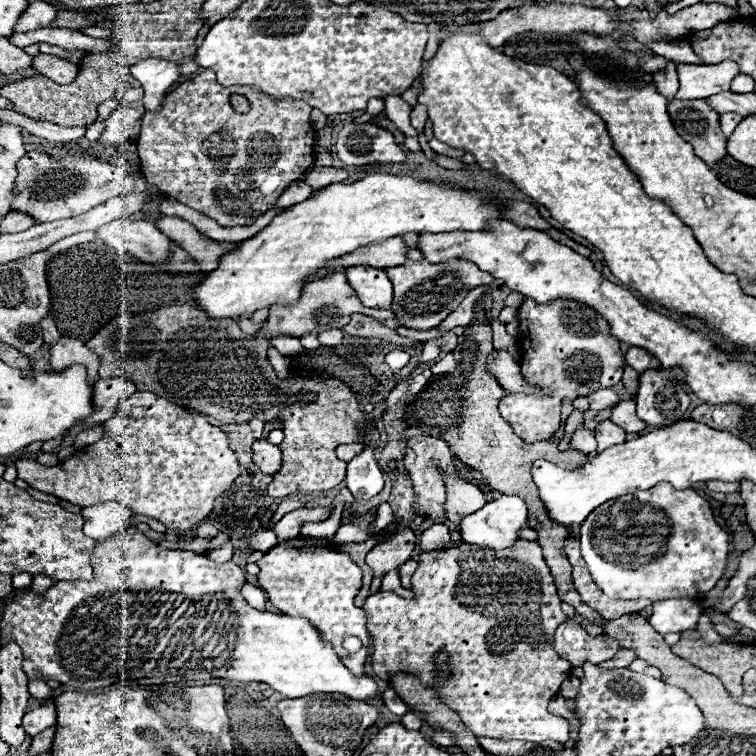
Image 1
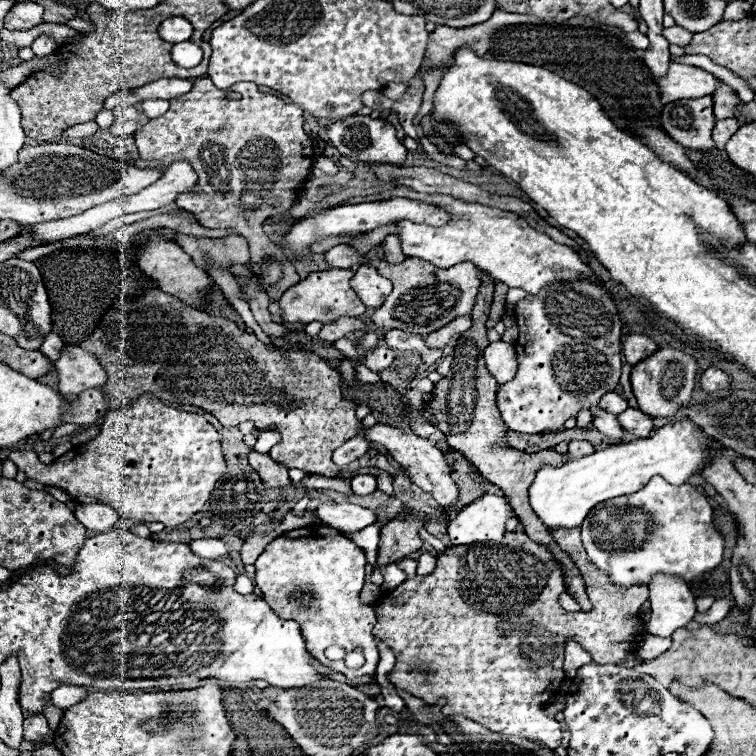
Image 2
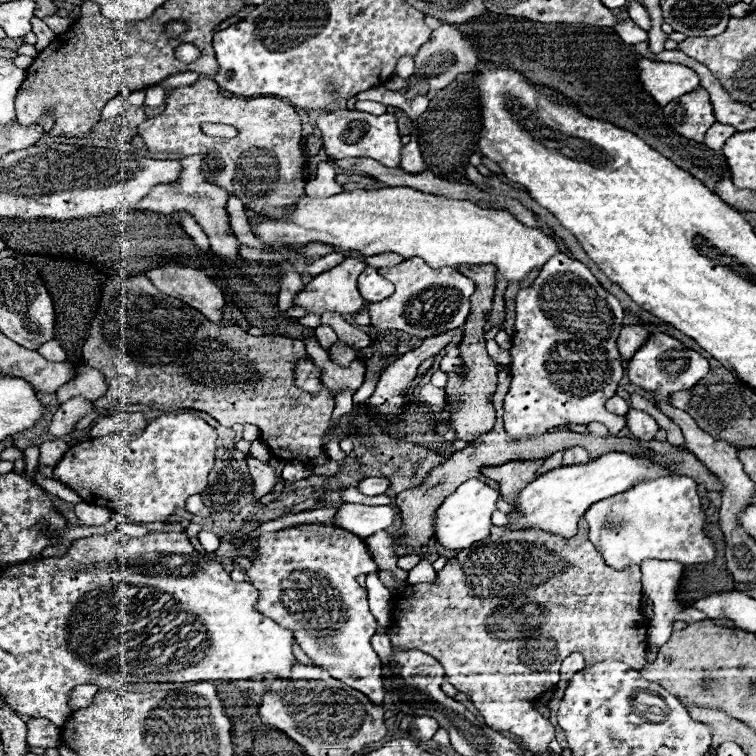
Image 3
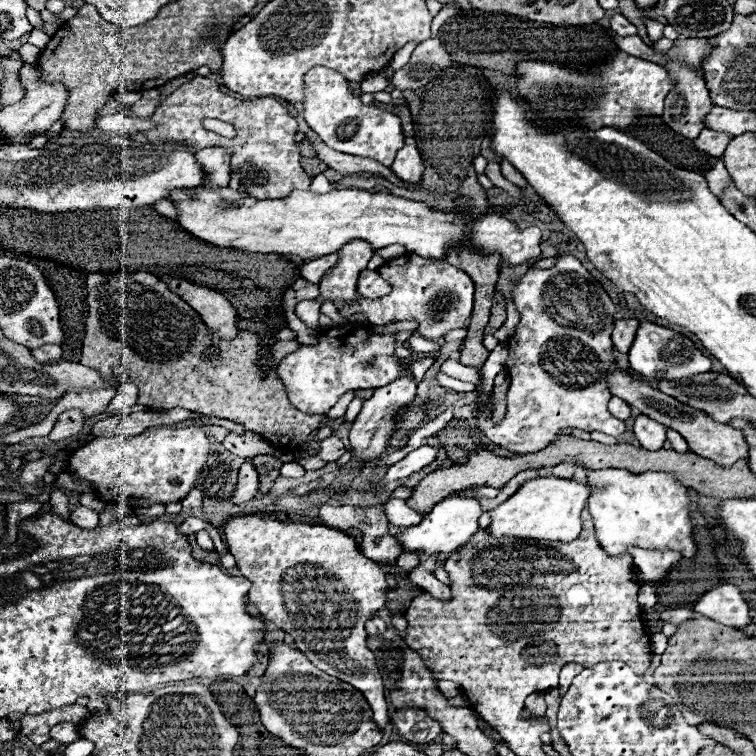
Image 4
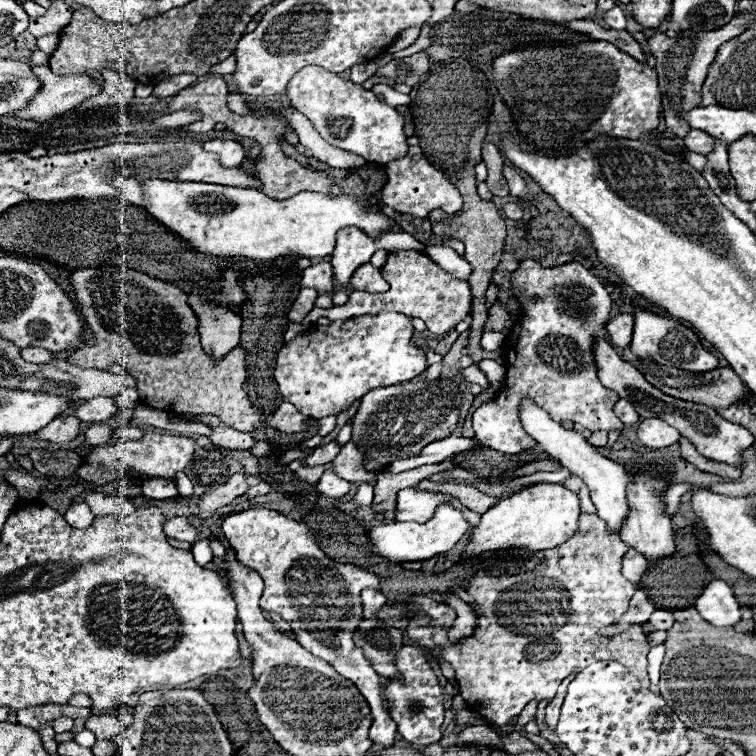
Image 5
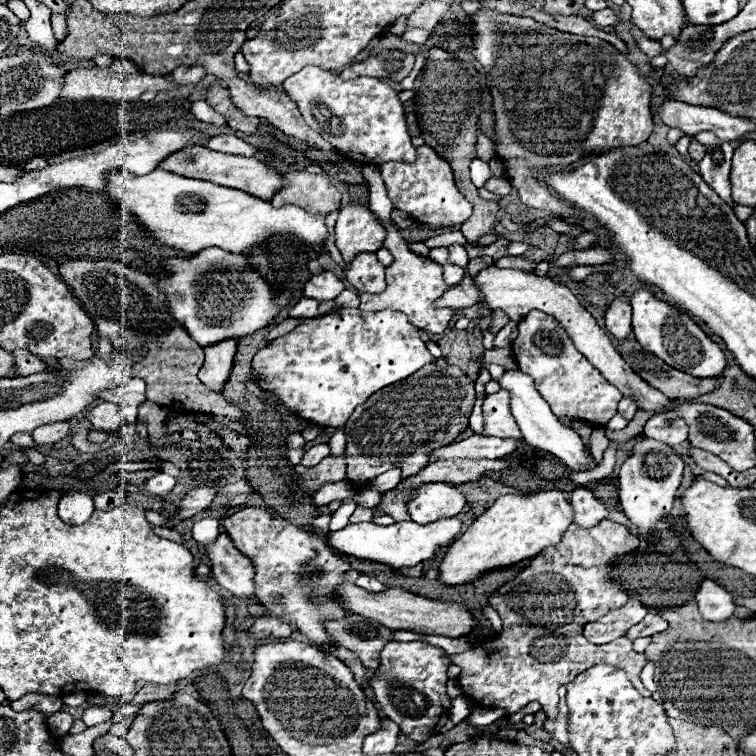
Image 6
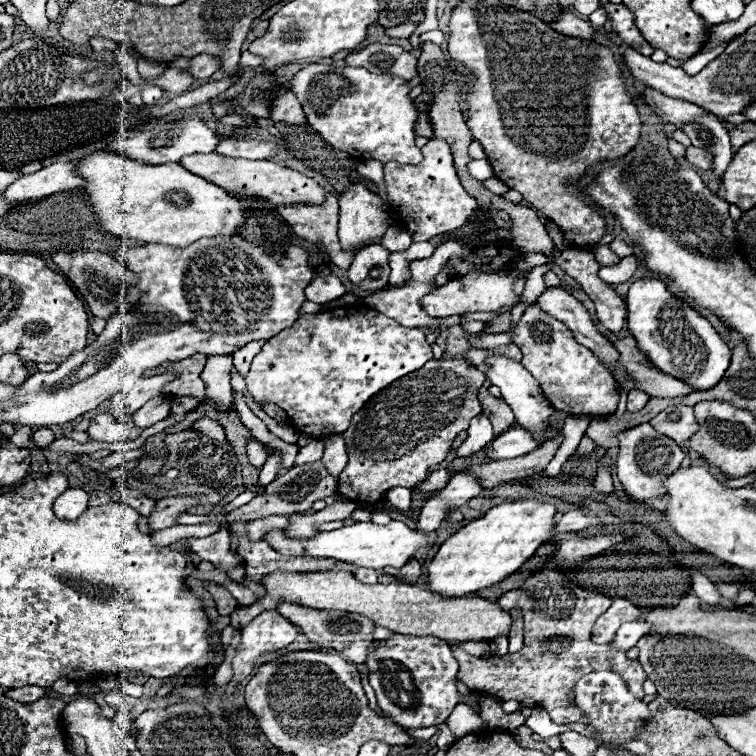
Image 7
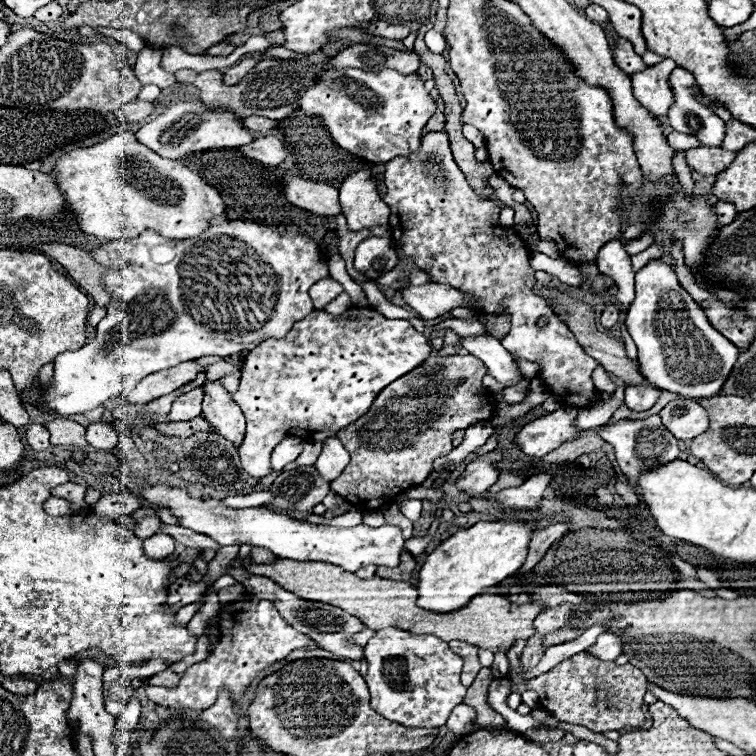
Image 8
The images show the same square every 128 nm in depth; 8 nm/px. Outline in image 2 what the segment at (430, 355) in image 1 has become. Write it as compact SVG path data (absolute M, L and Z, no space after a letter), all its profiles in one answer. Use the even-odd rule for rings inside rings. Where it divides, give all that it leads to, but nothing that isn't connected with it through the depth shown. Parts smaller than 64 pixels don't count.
M354 366L354 370L356 370L356 380L360 380L360 382L368 382L368 384L380 382L380 376L372 374L366 366Z

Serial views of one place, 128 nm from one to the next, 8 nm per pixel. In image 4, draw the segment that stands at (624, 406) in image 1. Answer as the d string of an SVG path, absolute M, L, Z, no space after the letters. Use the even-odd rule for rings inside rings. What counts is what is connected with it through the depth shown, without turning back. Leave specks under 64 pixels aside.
M642 414L634 422L634 434L646 450L660 450L664 446L664 442L668 440L666 426L648 416L642 416Z

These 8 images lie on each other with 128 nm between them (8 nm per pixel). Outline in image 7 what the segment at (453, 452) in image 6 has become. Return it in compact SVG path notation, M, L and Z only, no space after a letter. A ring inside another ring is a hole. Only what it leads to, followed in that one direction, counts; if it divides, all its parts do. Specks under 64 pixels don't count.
M512 428L504 434L500 434L488 448L486 454L492 460L506 460L506 458L518 458L518 456L526 456L530 452L534 452L536 448L540 448L544 442L536 440L532 436L532 432L524 430L524 428Z

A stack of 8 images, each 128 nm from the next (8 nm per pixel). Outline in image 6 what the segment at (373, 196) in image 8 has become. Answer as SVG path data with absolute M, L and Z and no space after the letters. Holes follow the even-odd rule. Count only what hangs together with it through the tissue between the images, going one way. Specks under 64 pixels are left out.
M348 204L340 208L336 222L336 246L344 262L360 252L376 252L382 248L386 230L377 221L374 212L362 204Z

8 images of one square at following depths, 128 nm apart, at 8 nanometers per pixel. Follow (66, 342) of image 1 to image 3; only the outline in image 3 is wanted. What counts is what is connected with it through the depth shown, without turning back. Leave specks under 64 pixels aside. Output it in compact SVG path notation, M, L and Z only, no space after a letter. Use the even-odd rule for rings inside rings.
M78 364L78 376L72 382L64 384L56 392L56 396L58 396L58 402L60 404L64 404L68 398L76 398L76 396L82 396L90 404L94 404L106 392L108 392L108 384L104 382L102 374L98 370L88 368L86 364Z

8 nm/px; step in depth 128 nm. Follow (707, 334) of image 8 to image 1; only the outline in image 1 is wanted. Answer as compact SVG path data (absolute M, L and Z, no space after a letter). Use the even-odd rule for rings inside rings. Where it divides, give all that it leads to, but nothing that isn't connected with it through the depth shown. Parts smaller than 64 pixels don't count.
M656 368L656 370L646 370L638 376L638 394L636 394L636 404L638 404L638 416L652 426L664 428L670 426L686 414L690 406L690 394L686 390L686 382L682 382L682 374L676 374L676 368Z

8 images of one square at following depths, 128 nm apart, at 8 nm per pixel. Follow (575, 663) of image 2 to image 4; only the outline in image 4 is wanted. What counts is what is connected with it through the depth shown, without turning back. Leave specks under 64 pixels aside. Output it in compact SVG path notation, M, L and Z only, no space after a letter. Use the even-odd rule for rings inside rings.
M568 664L568 666L564 666L564 668L562 668L562 672L560 672L560 696L564 696L564 694L566 694L568 686L572 684L574 676L576 676L576 674L580 674L580 670L582 670L582 666L580 666L580 664Z

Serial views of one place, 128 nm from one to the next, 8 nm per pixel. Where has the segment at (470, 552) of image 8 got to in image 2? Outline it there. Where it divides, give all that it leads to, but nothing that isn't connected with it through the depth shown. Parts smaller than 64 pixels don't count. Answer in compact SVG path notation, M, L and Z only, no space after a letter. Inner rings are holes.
M690 420L674 422L664 428L658 428L656 434L650 438L634 440L628 444L614 444L604 450L596 450L590 456L572 458L558 468L552 466L540 468L532 486L528 488L530 506L544 522L544 526L548 526L550 530L556 528L570 530L580 526L590 508L594 508L598 502L634 494L642 490L652 476L662 476L672 484L684 484L692 474L704 468L704 462L708 462L710 454L706 452L706 448L724 450L726 454L734 456L732 450L726 450L722 444L708 438Z

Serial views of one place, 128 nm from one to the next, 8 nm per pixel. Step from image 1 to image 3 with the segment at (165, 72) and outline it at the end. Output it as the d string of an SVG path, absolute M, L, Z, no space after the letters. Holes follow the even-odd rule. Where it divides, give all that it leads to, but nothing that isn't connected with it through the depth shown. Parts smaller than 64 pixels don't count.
M156 85L146 89L144 105L156 108L156 106L160 106L164 102L165 98L165 91Z

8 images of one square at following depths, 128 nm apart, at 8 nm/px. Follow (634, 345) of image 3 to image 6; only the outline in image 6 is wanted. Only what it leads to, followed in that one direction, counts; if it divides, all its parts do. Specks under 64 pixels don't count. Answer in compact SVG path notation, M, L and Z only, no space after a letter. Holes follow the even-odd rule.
M612 300L606 308L604 308L604 322L606 322L606 330L618 338L624 340L630 336L632 328L630 322L632 320L632 312L630 312L630 304L628 302L620 302L620 300Z

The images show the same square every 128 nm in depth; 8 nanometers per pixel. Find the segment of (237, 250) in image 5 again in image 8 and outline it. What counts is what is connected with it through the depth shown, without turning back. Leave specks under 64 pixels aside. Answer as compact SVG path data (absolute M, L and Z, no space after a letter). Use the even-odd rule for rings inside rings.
M122 130L94 146L70 150L68 154L56 160L50 174L54 176L60 192L64 194L66 206L76 216L80 230L100 240L134 238L136 234L142 234L146 228L158 232L164 238L186 240L202 234L208 228L208 220L212 216L226 214L224 200L216 188L206 184L196 172L188 170L178 160L162 158L148 146L140 144L132 130Z

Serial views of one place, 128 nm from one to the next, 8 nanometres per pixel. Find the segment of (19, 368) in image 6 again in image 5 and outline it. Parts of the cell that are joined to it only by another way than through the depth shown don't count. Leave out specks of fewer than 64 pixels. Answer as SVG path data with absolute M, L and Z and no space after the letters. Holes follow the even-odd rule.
M24 348L22 358L32 364L46 364L52 360L52 352L48 352L48 350L44 352L42 348Z

